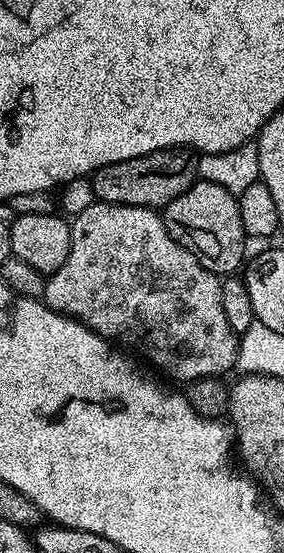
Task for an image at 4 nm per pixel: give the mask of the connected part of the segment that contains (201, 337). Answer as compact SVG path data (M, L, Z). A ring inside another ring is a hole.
M95 201L83 212L75 214L70 223L68 257L64 257L64 265L60 265L60 269L53 271L46 279L46 288L41 302L51 307L53 311L58 311L59 314L67 315L69 319L84 324L89 331L95 331L107 343L117 345L127 352L135 351L136 354L143 355L152 366L159 367L164 374L171 375L174 379L182 379L183 384L190 383L193 379L222 377L225 376L225 371L235 370L239 336L234 334L232 325L228 325L228 317L224 317L224 305L220 305L220 286L216 282L215 275L208 269L204 269L204 265L200 265L200 261L196 261L196 257L192 257L192 253L188 253L184 245L180 245L172 238L166 228L165 218L157 210L149 207Z

